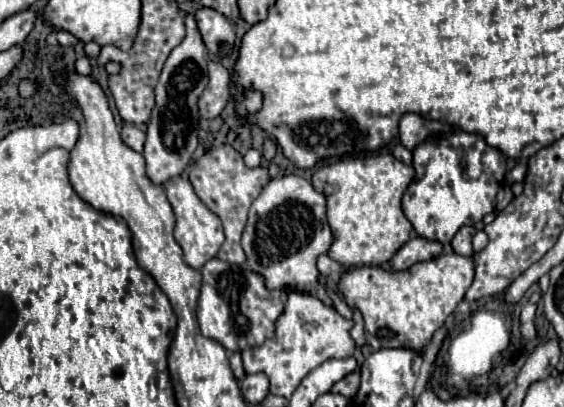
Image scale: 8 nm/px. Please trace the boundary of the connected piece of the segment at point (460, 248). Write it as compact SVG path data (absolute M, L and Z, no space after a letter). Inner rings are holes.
M463 227L459 229L459 233L455 233L455 237L451 239L451 247L455 253L463 255L463 257L471 257L473 255L473 247L471 247L471 239L475 235L475 227Z

